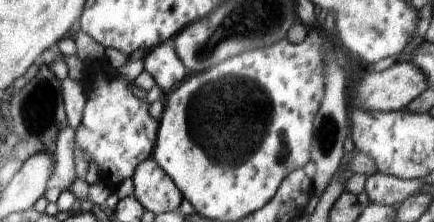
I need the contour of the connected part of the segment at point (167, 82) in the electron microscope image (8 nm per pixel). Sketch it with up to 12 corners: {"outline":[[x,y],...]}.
{"outline":[[174,40],[143,58],[155,84],[174,90],[189,75]]}

